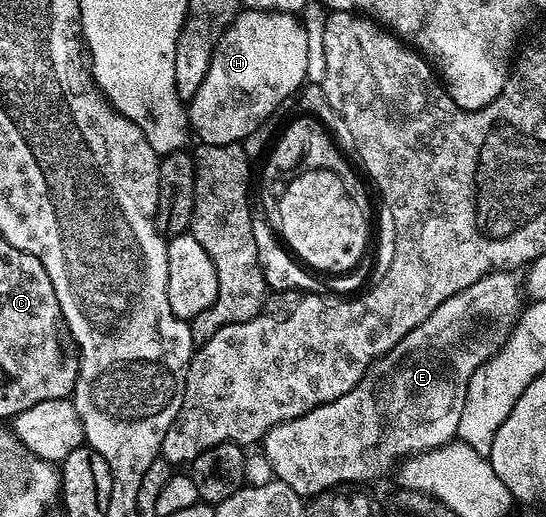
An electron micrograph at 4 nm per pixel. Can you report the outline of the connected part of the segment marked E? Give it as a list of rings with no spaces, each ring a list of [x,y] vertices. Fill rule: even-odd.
[[[494,272],[481,278],[475,284],[471,284],[471,288],[463,288],[463,292],[443,300],[443,304],[439,304],[439,308],[435,308],[435,312],[431,312],[431,316],[427,316],[427,320],[423,320],[423,324],[419,324],[419,328],[407,332],[407,336],[403,336],[403,340],[399,340],[399,344],[395,344],[395,348],[388,350],[382,358],[378,358],[359,380],[359,384],[355,384],[355,388],[351,388],[351,392],[339,396],[334,402],[325,402],[322,406],[315,406],[311,412],[307,412],[295,420],[287,420],[281,422],[275,428],[271,428],[264,436],[263,447],[265,446],[265,458],[269,461],[270,468],[273,469],[272,477],[293,489],[300,496],[312,496],[324,490],[329,490],[332,486],[369,484],[365,482],[369,482],[372,478],[377,478],[380,474],[385,473],[389,465],[391,465],[390,468],[394,465],[393,460],[395,458],[400,459],[454,441],[457,438],[459,416],[463,416],[467,384],[471,380],[471,376],[480,368],[482,362],[486,362],[496,350],[503,348],[503,344],[513,331],[513,323],[517,321],[523,309],[523,301],[521,302],[523,294],[519,289],[518,279],[516,282],[513,277],[514,275],[509,272]]]

